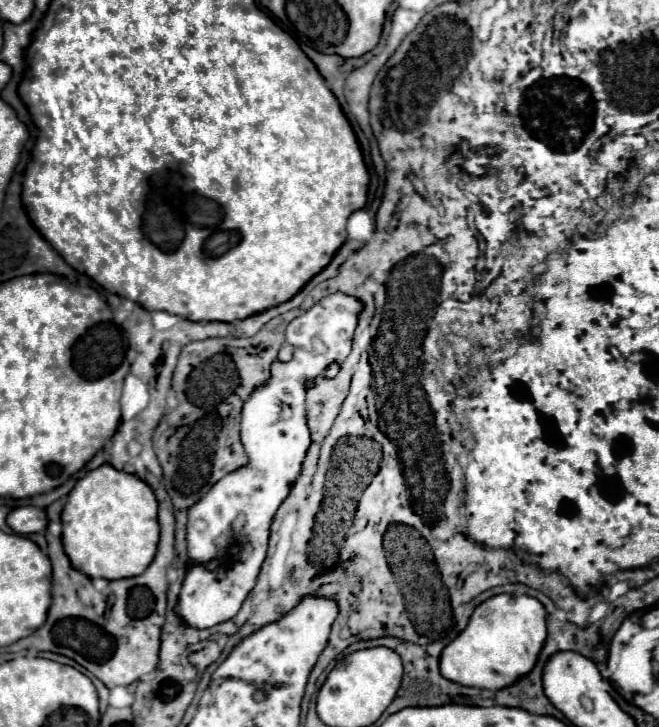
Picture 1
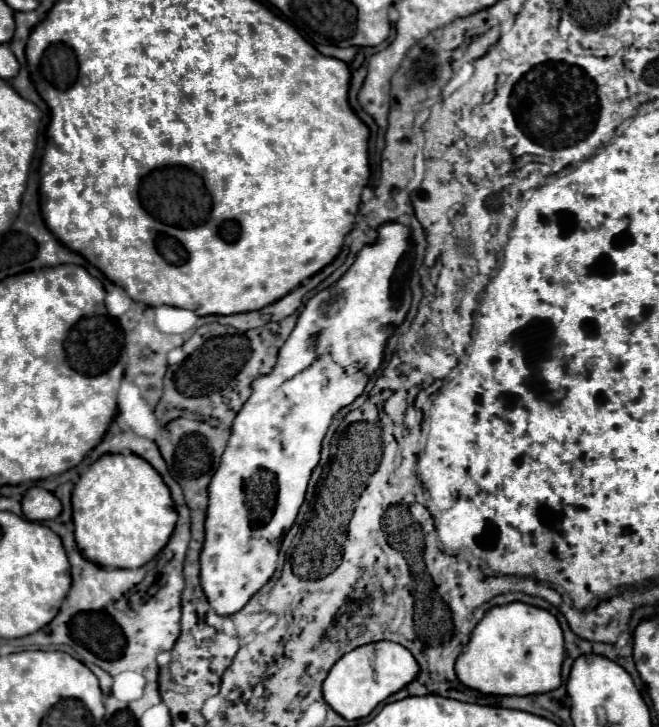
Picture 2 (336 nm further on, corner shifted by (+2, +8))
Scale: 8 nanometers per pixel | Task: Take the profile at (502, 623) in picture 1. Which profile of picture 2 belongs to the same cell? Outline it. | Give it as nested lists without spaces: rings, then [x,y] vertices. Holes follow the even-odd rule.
[[[516,601],[494,607],[484,615],[484,619],[472,631],[470,643],[466,645],[464,653],[456,661],[456,675],[466,687],[472,687],[486,695],[540,695],[560,687],[562,661],[564,661],[564,639],[556,617],[544,609]]]

